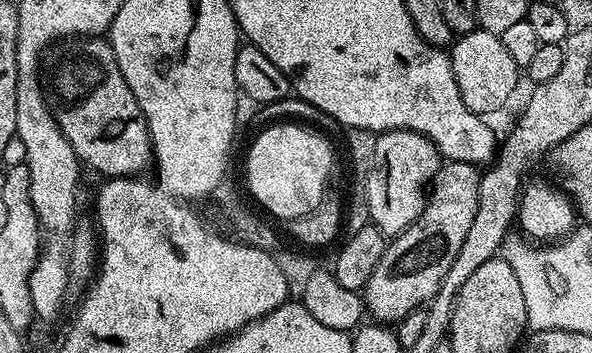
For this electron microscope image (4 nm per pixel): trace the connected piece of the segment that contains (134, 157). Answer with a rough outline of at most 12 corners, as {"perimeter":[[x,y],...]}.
{"perimeter":[[107,38],[51,44],[48,112],[85,168],[131,177],[154,156]]}

